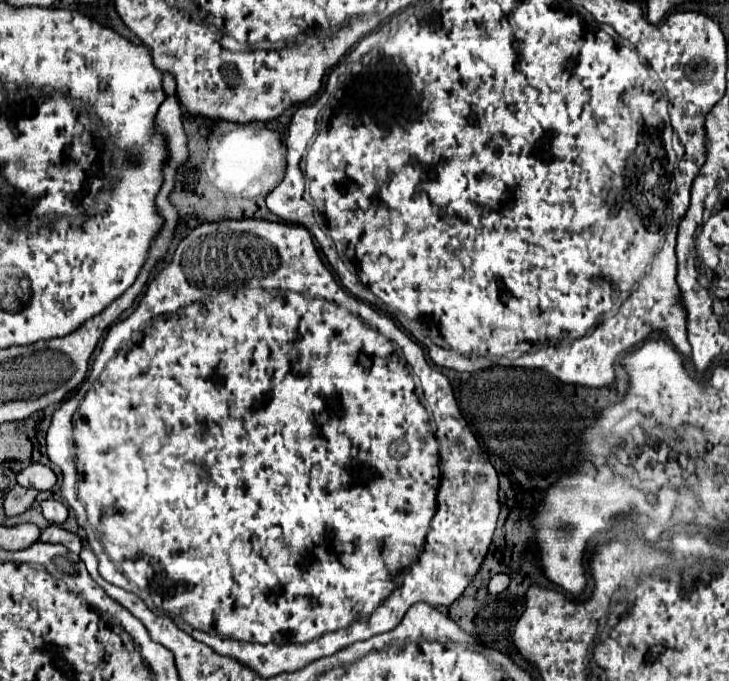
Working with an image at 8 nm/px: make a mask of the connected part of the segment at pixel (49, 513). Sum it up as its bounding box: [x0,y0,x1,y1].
[41,500,67,524]

